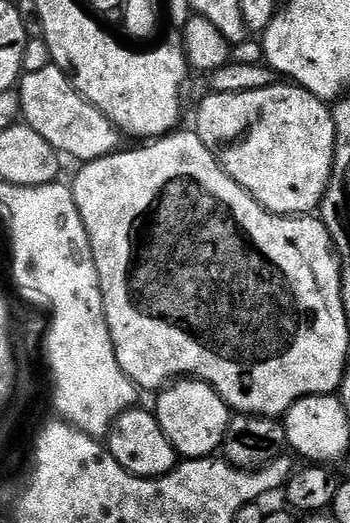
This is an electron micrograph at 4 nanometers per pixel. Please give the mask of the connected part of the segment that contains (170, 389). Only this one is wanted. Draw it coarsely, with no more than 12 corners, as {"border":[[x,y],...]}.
{"border":[[178,379],[152,412],[179,458],[221,450],[232,410],[208,382]]}

